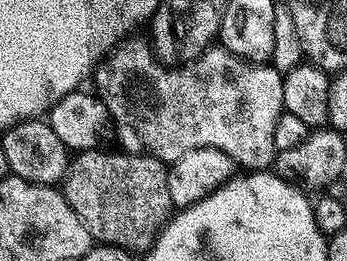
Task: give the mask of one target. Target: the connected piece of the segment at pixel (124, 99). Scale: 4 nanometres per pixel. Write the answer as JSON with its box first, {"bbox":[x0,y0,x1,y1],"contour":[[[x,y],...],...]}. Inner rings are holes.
{"bbox":[92,38,284,170],"contour":[[[127,38],[102,61],[97,69],[96,75],[93,77],[92,84],[96,89],[96,95],[99,100],[106,103],[106,109],[110,111],[110,118],[113,127],[118,132],[118,140],[123,149],[130,150],[135,144],[135,149],[141,150],[145,155],[155,156],[163,162],[173,162],[179,160],[184,154],[188,154],[188,150],[196,150],[197,148],[215,148],[216,150],[224,150],[224,154],[228,154],[228,158],[234,160],[235,165],[242,170],[266,170],[274,163],[276,155],[274,150],[274,135],[276,134],[276,122],[281,118],[284,111],[282,103],[284,102],[284,86],[282,81],[284,76],[271,67],[269,63],[251,64],[248,60],[241,60],[239,56],[234,56],[228,49],[221,46],[211,46],[205,52],[190,61],[189,64],[181,66],[167,66],[161,63],[157,56],[154,55],[154,49],[150,47],[145,39],[134,40],[138,38]]]}

